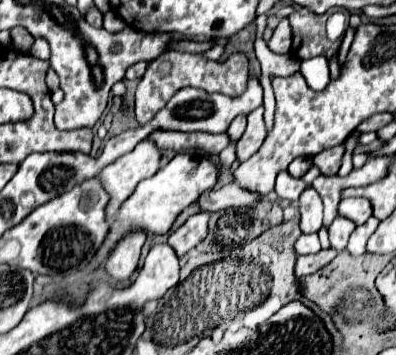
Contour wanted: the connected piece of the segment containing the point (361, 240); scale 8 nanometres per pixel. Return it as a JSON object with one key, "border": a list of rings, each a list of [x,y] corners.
{"border":[[[373,216],[363,224],[363,226],[357,226],[357,230],[351,234],[349,238],[349,246],[347,250],[353,254],[353,256],[359,256],[367,250],[367,238],[371,238],[371,234],[375,232],[375,228],[379,226],[379,220],[375,220]]]}

